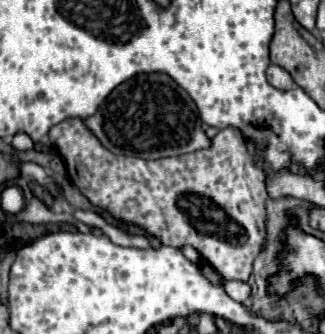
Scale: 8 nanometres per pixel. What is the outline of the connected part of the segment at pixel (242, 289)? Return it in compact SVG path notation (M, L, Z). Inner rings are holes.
M224 281L224 289L232 299L236 299L240 303L244 303L246 297L251 294L250 285L244 281Z

